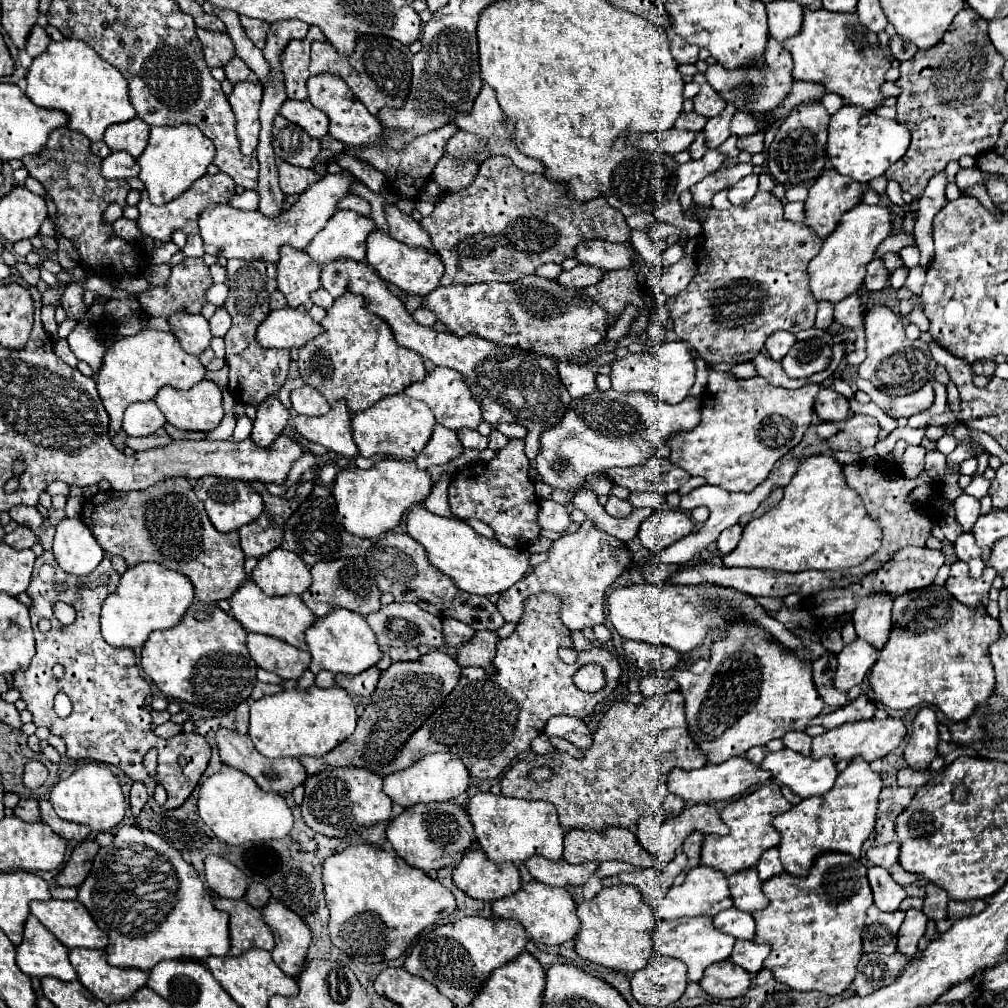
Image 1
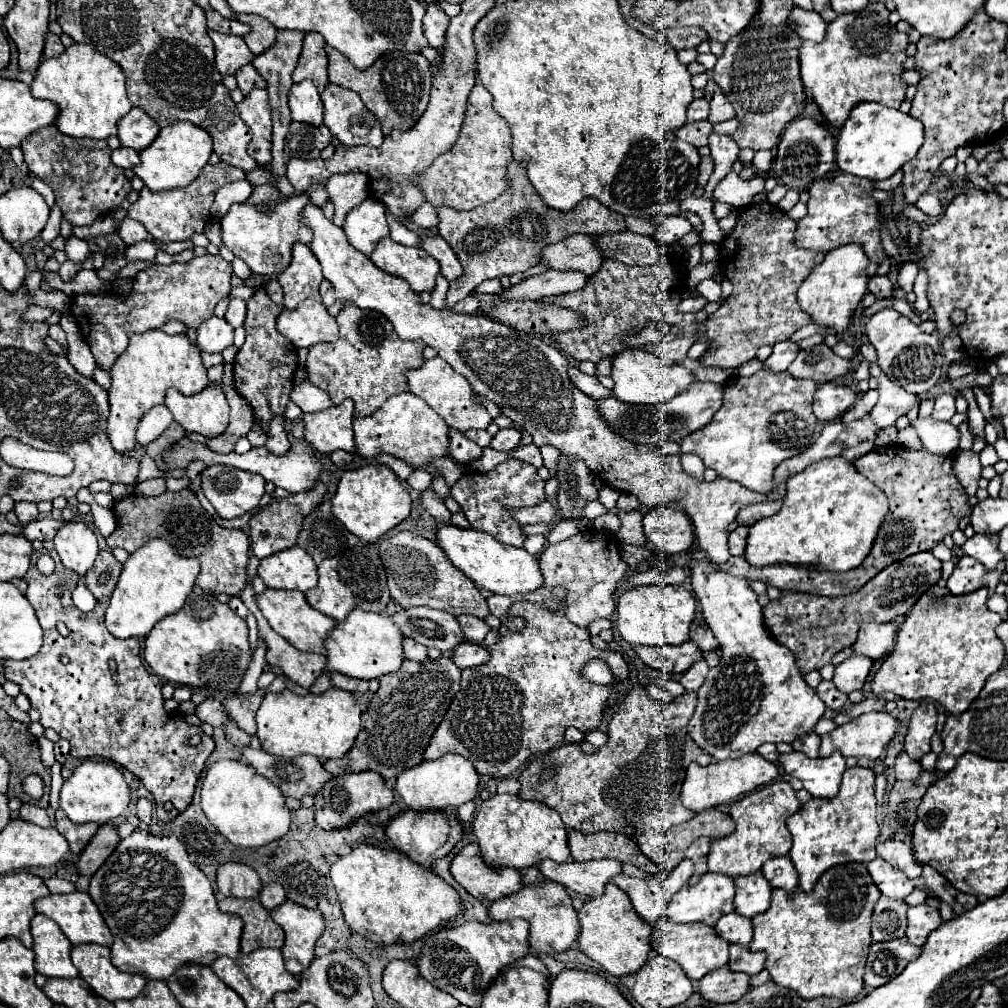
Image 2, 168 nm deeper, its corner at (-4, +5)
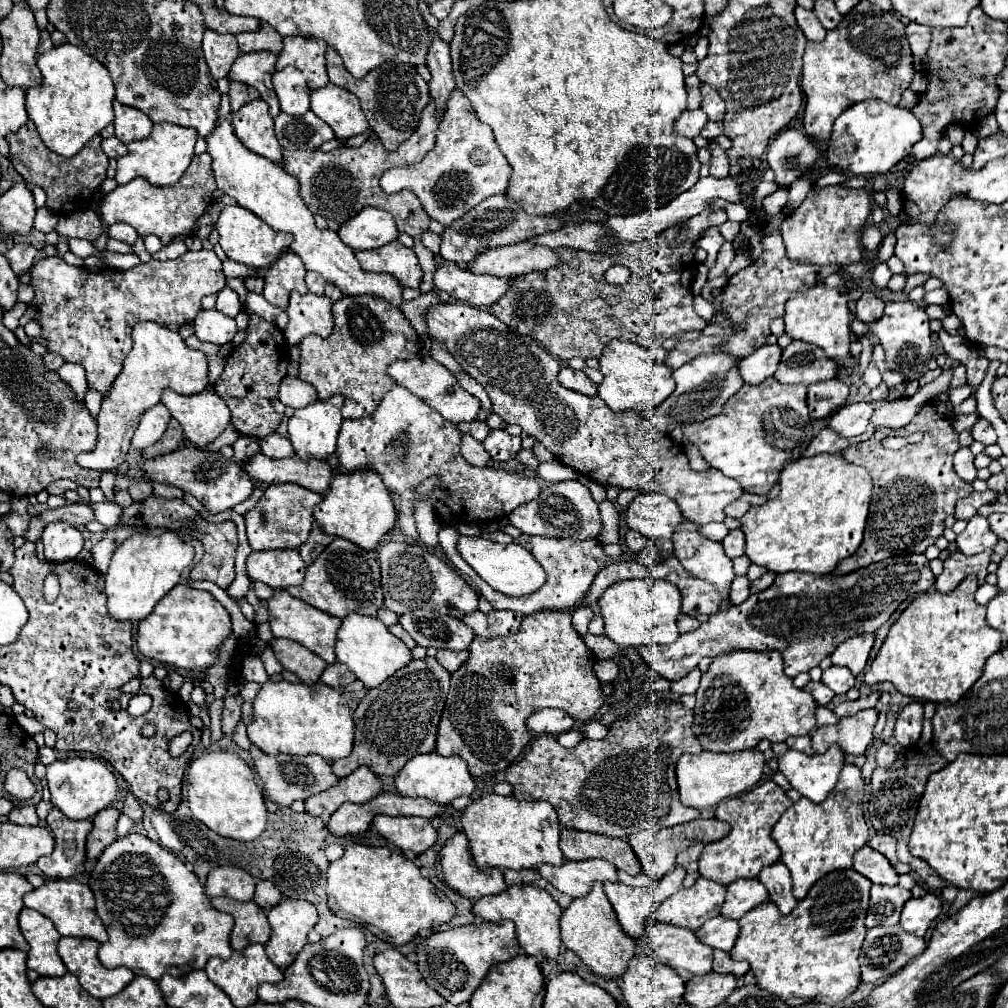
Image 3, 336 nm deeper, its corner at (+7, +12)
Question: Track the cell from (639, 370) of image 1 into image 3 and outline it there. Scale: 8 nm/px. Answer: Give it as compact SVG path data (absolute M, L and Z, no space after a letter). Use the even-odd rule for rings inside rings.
M611 340L599 358L599 370L603 372L603 382L599 384L597 396L613 412L651 410L655 406L661 406L663 400L675 390L675 380L671 376L673 370L657 362L651 350L629 340Z

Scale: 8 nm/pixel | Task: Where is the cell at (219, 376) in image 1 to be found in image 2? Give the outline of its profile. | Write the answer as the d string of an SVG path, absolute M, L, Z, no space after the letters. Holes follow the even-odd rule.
M232 299L228 305L228 311L224 315L224 319L236 329L242 327L244 319L246 319L246 301L244 299Z

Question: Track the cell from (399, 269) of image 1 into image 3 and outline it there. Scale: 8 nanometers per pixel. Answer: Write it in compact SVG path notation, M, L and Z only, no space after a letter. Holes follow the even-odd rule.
M393 240L375 250L355 250L355 256L365 272L387 272L401 282L401 288L419 288L421 268L411 248Z

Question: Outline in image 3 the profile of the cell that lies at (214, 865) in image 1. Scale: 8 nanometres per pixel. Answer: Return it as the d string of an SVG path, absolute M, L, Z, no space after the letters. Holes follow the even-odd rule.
M219 866L209 872L205 892L209 898L229 896L233 900L247 902L255 894L255 878L237 866Z

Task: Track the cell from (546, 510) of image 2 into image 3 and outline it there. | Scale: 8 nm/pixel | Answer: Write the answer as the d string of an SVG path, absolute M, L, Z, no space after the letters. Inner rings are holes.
M395 386L385 394L377 410L359 420L343 420L339 430L335 454L339 464L345 470L371 468L377 472L389 494L397 494L397 524L399 532L411 538L419 538L415 528L415 500L417 488L423 480L431 476L439 476L439 484L435 484L433 492L427 496L427 502L433 504L433 512L443 526L469 522L501 522L509 516L517 506L531 502L541 492L541 482L537 478L529 478L523 474L497 470L497 468L475 468L465 462L459 452L461 432L455 424L443 420L437 410L417 398L403 386ZM453 498L453 502L449 502Z

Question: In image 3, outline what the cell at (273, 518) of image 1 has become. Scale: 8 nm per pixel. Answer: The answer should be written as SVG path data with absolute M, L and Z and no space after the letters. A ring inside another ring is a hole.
M273 484L269 486L257 506L245 514L247 536L253 550L291 548L297 550L309 536L313 524L313 508L323 500L321 494L311 492L299 484Z

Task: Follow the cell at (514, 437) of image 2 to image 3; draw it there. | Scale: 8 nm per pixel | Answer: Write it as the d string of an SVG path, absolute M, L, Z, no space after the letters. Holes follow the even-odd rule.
M499 428L499 430L491 430L491 434L483 442L483 446L495 462L507 462L517 456L517 452L521 448L521 438L511 436L503 428Z

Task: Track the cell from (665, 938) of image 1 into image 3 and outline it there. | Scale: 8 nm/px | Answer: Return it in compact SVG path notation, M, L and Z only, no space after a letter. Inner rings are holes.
M651 922L645 930L645 934L637 940L637 944L643 948L645 954L653 956L657 962L665 962L667 966L671 966L685 982L689 982L693 976L703 976L703 974L711 972L713 948L699 942L693 930L677 928L677 926L663 924L663 922Z

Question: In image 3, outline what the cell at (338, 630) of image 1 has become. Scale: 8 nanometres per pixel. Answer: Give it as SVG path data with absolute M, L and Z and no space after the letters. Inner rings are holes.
M349 614L343 620L337 632L335 654L337 654L337 662L345 664L365 684L365 688L379 686L391 674L395 674L397 670L407 666L407 662L413 660L411 650L397 636L393 636L387 630L387 626L383 626L373 616L361 616L361 614Z

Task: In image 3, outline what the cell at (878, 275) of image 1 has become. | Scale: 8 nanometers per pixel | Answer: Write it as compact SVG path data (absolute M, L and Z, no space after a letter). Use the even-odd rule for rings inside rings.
M863 292L861 298L857 300L855 316L863 324L871 324L883 316L883 308L885 308L885 302L881 298L877 298L873 292Z

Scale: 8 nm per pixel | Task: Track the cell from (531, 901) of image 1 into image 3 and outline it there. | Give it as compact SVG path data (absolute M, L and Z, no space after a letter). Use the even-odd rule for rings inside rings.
M515 884L509 886L505 892L495 896L485 896L473 904L473 914L485 922L499 922L511 920L517 928L517 940L525 954L535 956L537 960L553 960L559 956L561 950L561 936L559 936L559 918L561 908L559 904L543 890L533 884Z

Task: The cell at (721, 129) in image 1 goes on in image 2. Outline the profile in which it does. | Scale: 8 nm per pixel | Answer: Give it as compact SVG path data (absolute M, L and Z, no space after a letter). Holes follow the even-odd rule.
M716 131L710 133L710 141L708 141L708 147L710 147L710 155L714 159L714 173L708 181L708 185L704 187L704 195L702 199L696 199L696 201L710 201L712 203L712 191L716 189L716 185L730 173L730 167L732 163L736 161L738 157L738 145L736 141L730 137L730 135L720 135Z

